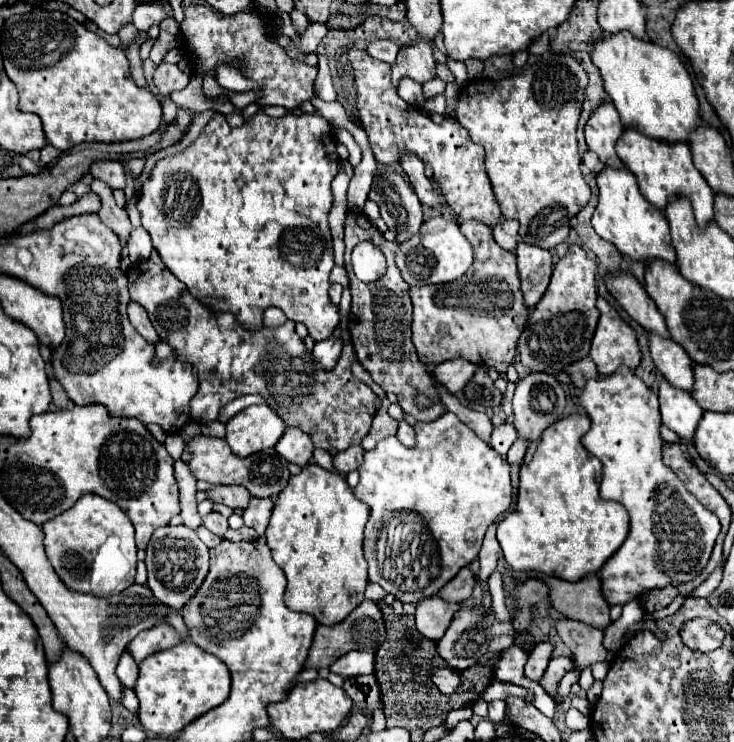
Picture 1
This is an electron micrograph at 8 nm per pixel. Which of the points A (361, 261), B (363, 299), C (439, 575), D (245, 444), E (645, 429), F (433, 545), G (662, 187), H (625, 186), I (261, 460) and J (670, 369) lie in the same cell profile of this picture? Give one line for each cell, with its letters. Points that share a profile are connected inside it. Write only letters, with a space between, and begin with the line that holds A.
A
B
C F
D
E
G
H
I
J

